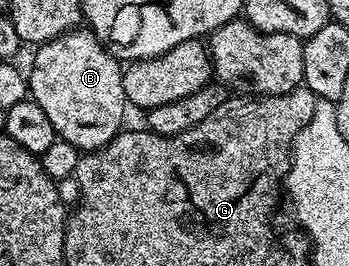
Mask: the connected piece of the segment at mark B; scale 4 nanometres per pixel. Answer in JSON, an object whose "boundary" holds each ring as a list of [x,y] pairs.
{"boundary":[[[89,30],[66,32],[62,36],[58,36],[55,40],[50,40],[47,44],[37,45],[35,52],[38,53],[34,56],[34,65],[31,66],[30,72],[28,70],[29,95],[38,103],[40,110],[44,110],[44,114],[48,114],[48,122],[52,122],[55,137],[64,142],[68,142],[72,146],[76,146],[79,153],[82,154],[95,152],[97,148],[102,148],[108,142],[112,142],[114,137],[117,136],[119,132],[123,131],[122,119],[124,118],[124,110],[128,103],[126,95],[124,94],[124,82],[122,81],[124,68],[118,59],[115,58],[114,55],[94,37],[93,32]]]}

